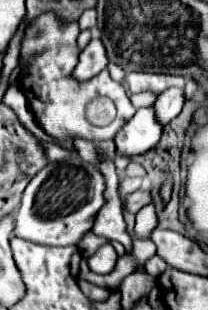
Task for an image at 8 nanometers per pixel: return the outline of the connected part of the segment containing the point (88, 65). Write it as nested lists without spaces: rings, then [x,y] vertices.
[[[93,30],[93,38],[91,42],[85,46],[85,50],[81,52],[79,56],[79,64],[75,68],[75,76],[79,80],[87,80],[87,78],[93,78],[95,74],[99,74],[105,66],[107,66],[107,54],[105,54],[105,48],[101,44],[101,38],[99,38],[99,32]]]

